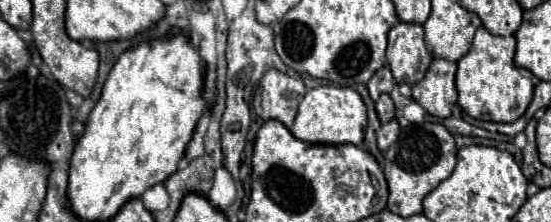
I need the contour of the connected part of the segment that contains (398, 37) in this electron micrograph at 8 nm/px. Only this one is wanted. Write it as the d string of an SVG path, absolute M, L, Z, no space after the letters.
M398 22L388 34L386 58L396 82L410 86L420 82L432 62L432 54L424 44L424 28L420 24Z

